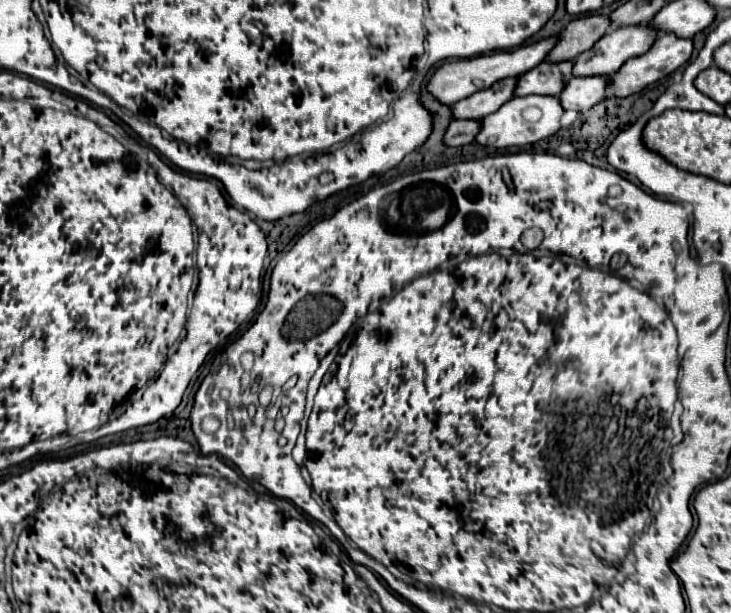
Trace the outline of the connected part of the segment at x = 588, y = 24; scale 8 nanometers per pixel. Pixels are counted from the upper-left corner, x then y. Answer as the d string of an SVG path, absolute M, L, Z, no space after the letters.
M588 14L574 18L560 34L560 40L556 48L550 52L552 62L562 62L562 60L574 60L582 52L590 50L594 42L600 40L608 30L612 30L612 20L608 14Z

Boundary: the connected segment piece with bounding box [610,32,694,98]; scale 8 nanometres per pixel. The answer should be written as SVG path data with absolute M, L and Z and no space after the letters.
M670 32L658 34L654 46L652 46L646 54L628 60L628 62L620 68L618 74L610 76L610 86L612 86L612 90L614 90L612 96L624 98L624 96L630 96L630 94L634 94L634 92L644 90L648 84L652 84L652 82L656 82L656 80L660 80L660 78L672 74L676 68L680 68L682 64L686 64L686 62L690 60L692 52L694 52L694 42L692 42L692 40L682 40L680 36L670 36Z

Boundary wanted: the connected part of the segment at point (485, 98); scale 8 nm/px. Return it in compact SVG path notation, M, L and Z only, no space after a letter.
M504 78L494 82L490 88L476 92L474 96L460 100L452 106L454 118L486 118L488 114L496 112L502 104L514 98L514 88L518 78Z

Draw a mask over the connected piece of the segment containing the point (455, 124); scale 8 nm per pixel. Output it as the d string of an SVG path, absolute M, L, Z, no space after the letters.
M452 120L448 132L444 136L444 144L448 146L464 146L474 142L476 134L480 132L482 120Z

